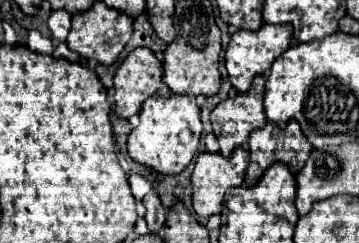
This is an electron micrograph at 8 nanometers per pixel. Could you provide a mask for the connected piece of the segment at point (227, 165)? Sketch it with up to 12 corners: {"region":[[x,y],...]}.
{"region":[[249,155],[197,156],[191,174],[193,208],[221,212],[225,192],[243,184]]}

